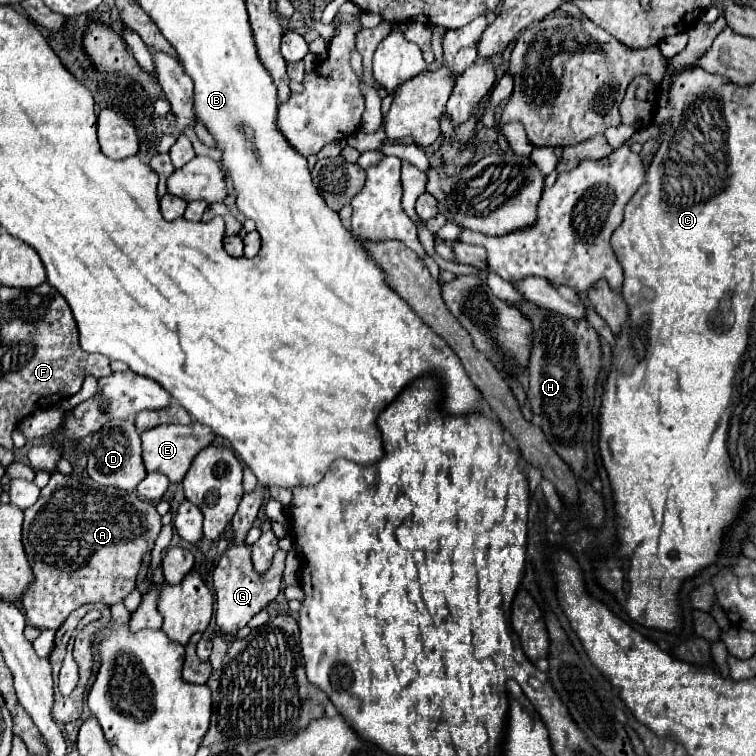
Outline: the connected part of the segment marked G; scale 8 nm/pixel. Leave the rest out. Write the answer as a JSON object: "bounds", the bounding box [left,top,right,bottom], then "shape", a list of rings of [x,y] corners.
{"bounds":[214,547,286,637],"shape":[[[230,547],[222,553],[218,567],[214,569],[214,591],[216,591],[216,625],[218,631],[224,637],[236,637],[236,633],[248,625],[248,621],[262,611],[280,591],[280,581],[282,581],[282,571],[284,571],[284,561],[286,561],[286,551],[278,551],[274,555],[272,567],[266,573],[266,577],[256,577],[256,571],[250,561],[250,547]]]}

